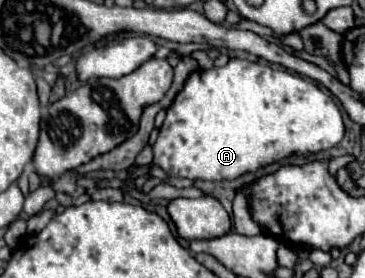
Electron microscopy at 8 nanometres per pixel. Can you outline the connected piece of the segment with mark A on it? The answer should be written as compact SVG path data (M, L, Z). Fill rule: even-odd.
M230 59L224 67L210 71L194 71L166 111L164 125L154 143L152 165L164 169L170 177L224 181L238 179L244 173L256 173L276 161L298 155L308 157L336 147L344 137L342 115L332 101L314 81L292 75L284 69L252 63L244 59Z

